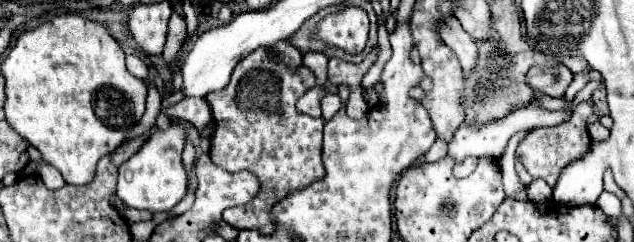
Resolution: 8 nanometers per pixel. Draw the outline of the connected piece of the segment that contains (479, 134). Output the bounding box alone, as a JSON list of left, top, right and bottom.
[448,108,570,162]

